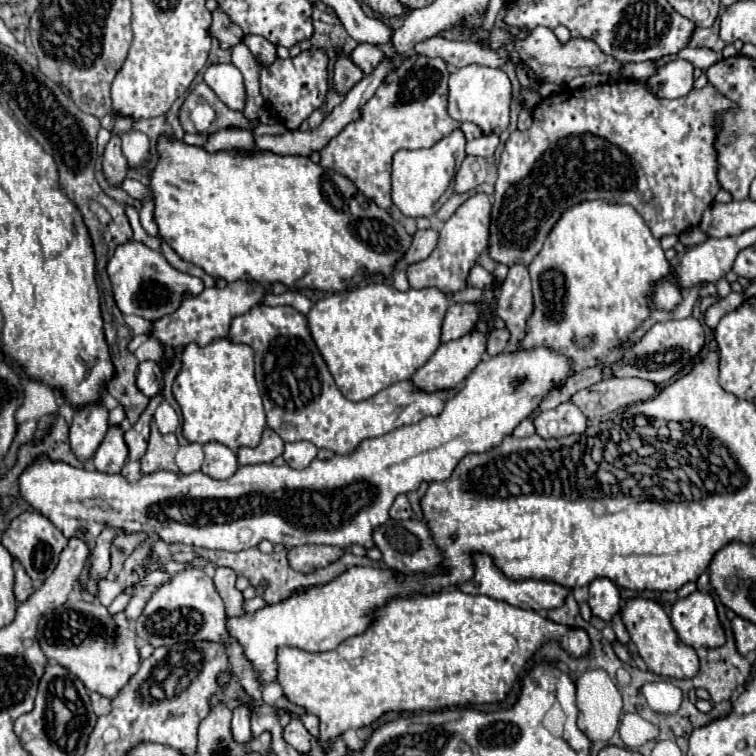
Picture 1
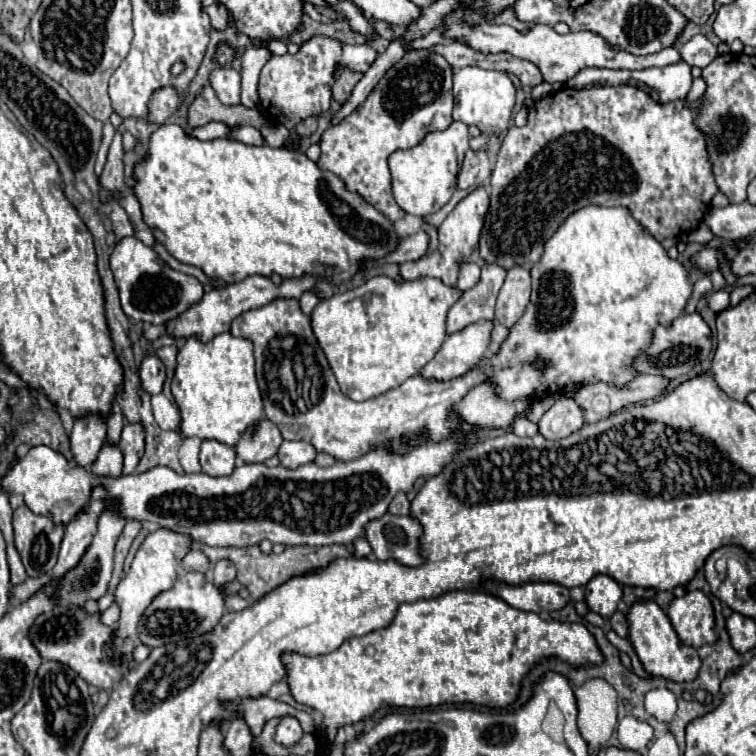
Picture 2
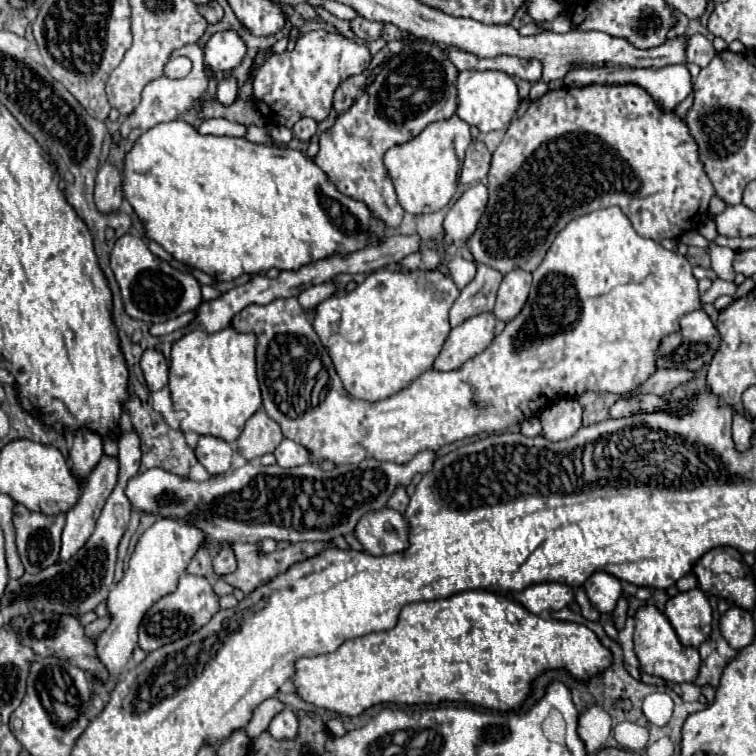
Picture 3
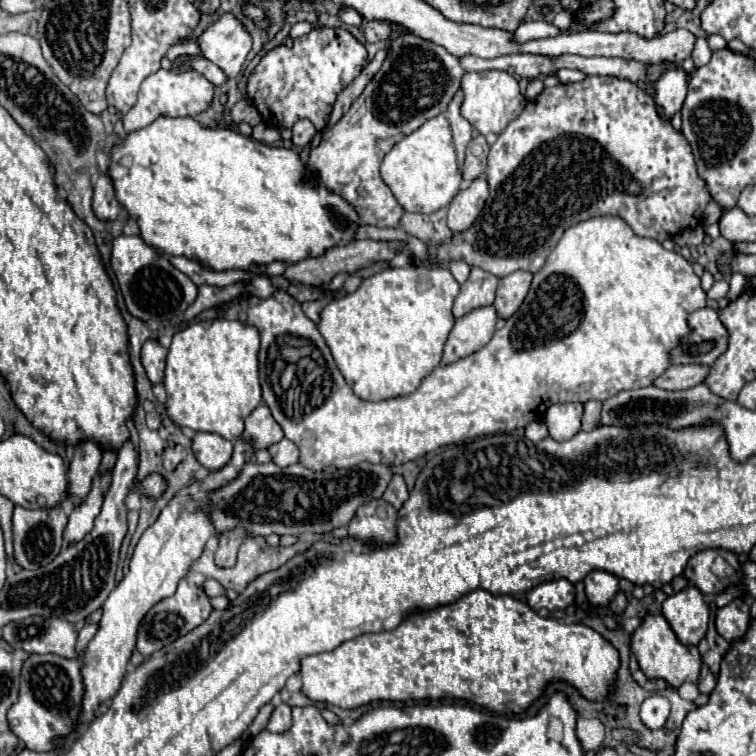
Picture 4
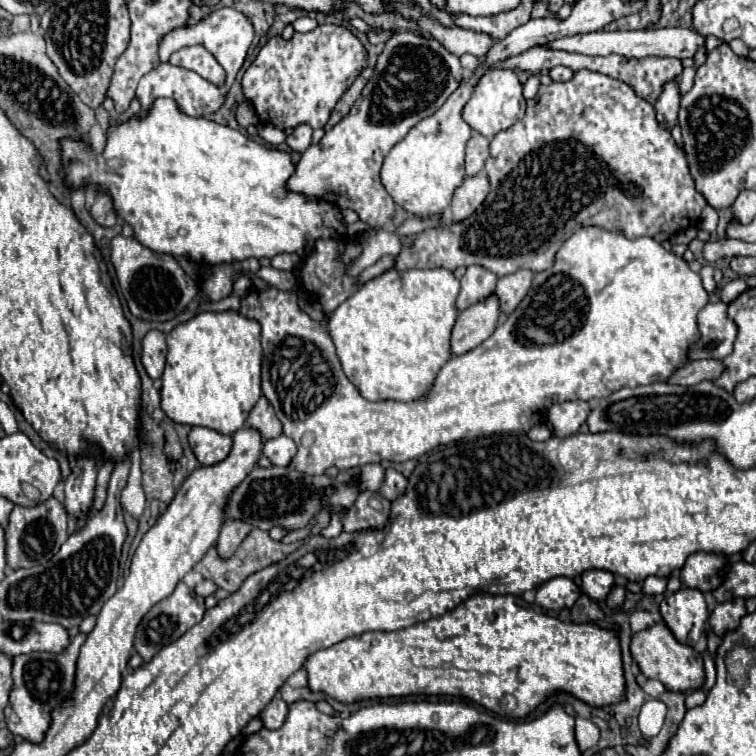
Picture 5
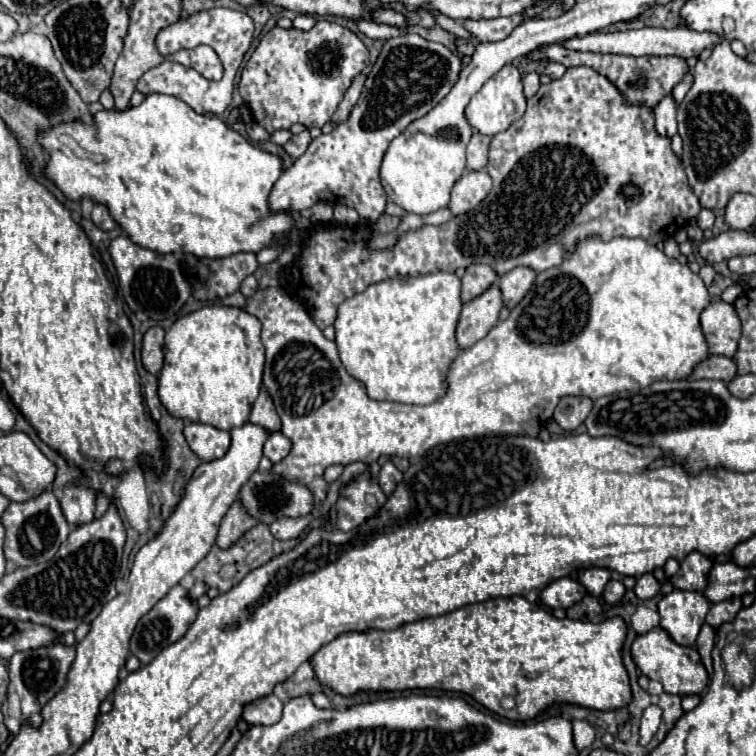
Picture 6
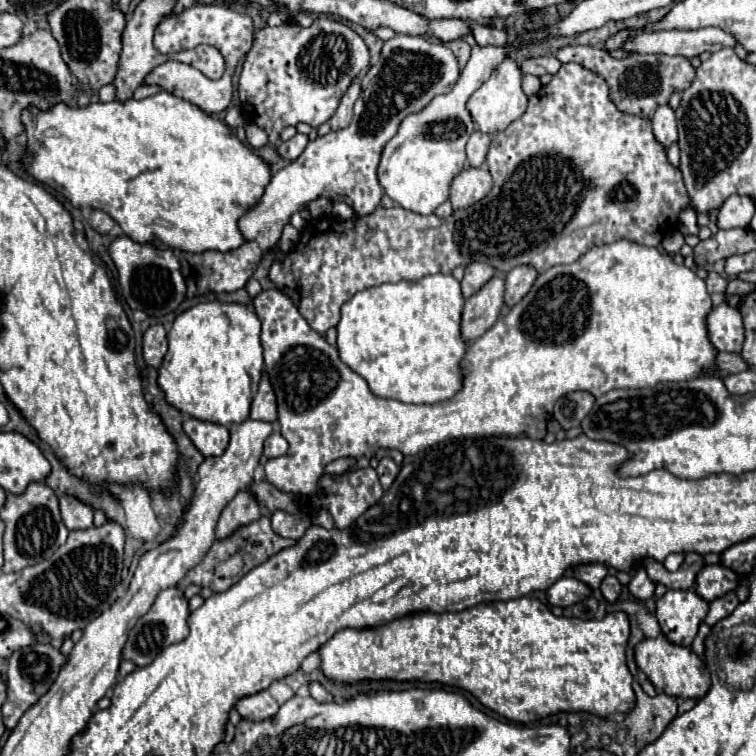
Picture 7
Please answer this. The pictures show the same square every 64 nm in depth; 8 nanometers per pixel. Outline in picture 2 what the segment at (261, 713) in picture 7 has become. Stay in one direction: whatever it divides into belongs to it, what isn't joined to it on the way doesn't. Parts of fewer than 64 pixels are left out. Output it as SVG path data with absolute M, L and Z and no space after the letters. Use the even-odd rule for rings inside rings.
M282 718L282 722L276 726L276 742L284 746L294 746L302 738L302 728L296 718Z

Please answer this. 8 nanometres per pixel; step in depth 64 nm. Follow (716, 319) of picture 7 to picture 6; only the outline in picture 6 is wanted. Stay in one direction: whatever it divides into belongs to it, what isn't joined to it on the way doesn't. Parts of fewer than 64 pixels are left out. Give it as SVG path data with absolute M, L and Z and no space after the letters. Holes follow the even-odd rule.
M712 302L702 310L700 324L708 344L708 354L732 358L742 332L734 306L726 302Z

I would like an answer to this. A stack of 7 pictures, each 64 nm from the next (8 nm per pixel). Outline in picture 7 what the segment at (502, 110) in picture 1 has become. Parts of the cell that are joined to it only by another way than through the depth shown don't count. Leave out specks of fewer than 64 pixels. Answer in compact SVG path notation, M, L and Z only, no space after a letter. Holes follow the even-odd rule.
M506 58L492 76L470 96L468 112L472 120L478 124L478 130L484 134L504 132L514 120L518 120L526 110L526 94L522 92L522 72L512 58Z

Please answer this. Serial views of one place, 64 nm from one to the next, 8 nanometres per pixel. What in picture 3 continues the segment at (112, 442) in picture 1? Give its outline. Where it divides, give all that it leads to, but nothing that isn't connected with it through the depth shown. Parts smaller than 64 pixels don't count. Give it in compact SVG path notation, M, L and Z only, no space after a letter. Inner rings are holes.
M102 456L100 462L96 464L96 468L88 474L86 478L86 486L82 490L82 496L78 500L78 504L66 514L66 526L62 532L62 552L60 552L60 562L70 560L72 556L76 556L76 552L88 542L88 536L92 536L96 520L102 512L104 502L108 500L108 496L112 494L112 488L116 486L116 476L118 476L118 458L114 456Z

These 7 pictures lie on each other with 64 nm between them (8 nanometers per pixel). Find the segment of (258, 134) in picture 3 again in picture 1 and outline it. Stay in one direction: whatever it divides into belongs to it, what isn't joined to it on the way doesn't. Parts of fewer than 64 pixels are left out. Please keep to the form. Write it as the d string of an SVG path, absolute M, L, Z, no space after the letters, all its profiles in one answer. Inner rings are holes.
M228 128L228 130L220 130L208 136L208 140L204 142L204 150L206 152L222 152L228 148L246 148L254 144L254 134L252 130L244 130L244 128Z

